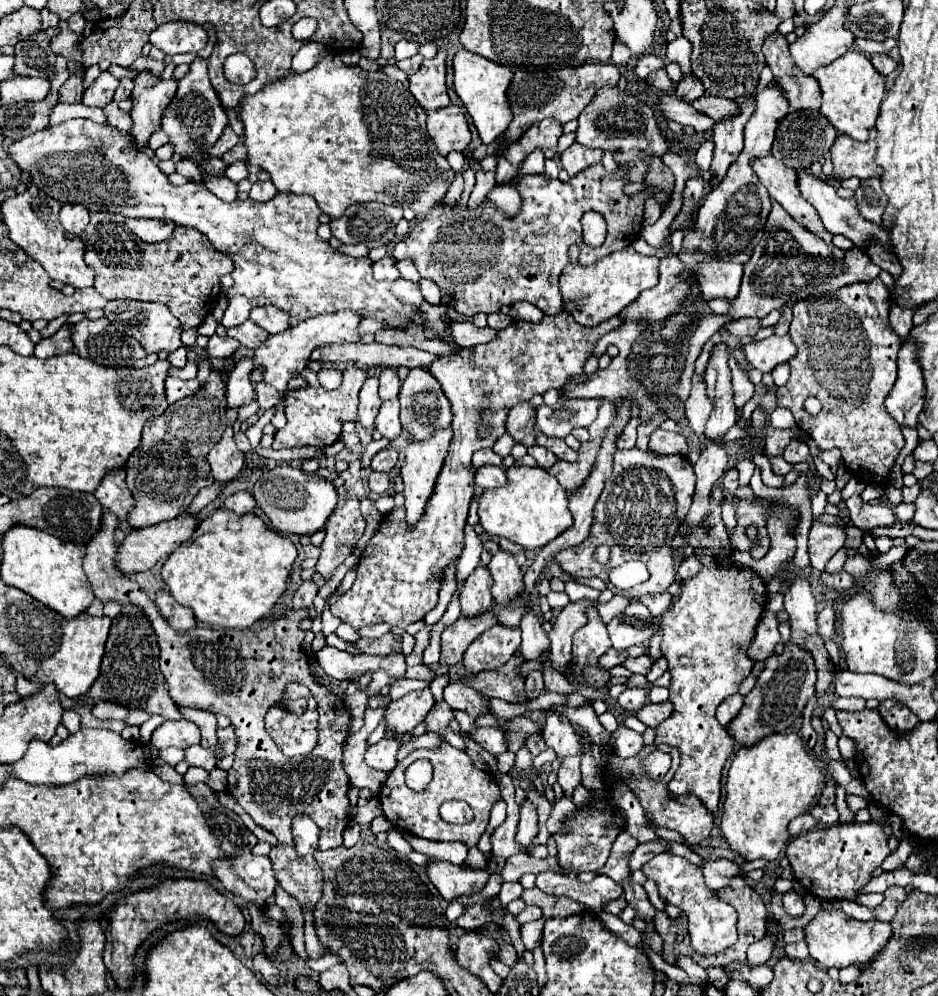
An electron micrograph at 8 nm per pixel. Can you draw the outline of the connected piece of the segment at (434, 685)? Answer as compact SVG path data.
M446 673L444 675L435 678L429 684L430 690L436 702L443 701L443 690L447 685L444 680L451 680L449 673Z

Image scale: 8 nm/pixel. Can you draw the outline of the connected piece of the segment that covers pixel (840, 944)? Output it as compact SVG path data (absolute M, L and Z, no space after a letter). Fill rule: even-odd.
M820 910L814 920L808 922L804 928L806 942L810 948L810 958L816 960L822 968L844 968L850 964L858 964L864 968L876 954L878 950L886 944L886 940L892 936L890 922L880 922L880 920L870 920L870 922L860 922L850 916L846 916L842 910Z

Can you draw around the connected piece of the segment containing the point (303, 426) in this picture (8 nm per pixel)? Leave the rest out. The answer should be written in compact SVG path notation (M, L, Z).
M350 366L344 370L344 382L336 390L326 390L326 388L298 388L298 390L288 390L286 392L286 418L288 424L274 434L274 444L272 448L288 448L288 446L314 446L314 448L326 448L334 444L340 434L342 434L342 424L346 420L356 420L356 410L358 410L358 392L362 384L366 382L366 372L362 368Z

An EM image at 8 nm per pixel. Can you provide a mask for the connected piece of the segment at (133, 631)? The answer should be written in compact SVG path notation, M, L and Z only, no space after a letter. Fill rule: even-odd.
M126 604L122 612L116 618L112 618L110 636L106 642L106 654L102 660L102 670L98 680L90 688L88 696L92 700L112 700L128 708L142 706L150 714L162 714L168 720L182 718L178 706L168 696L166 680L164 680L164 674L160 672L158 658L160 658L158 640L156 640L154 628L150 626L150 620L146 618L146 614L142 614L140 606Z

